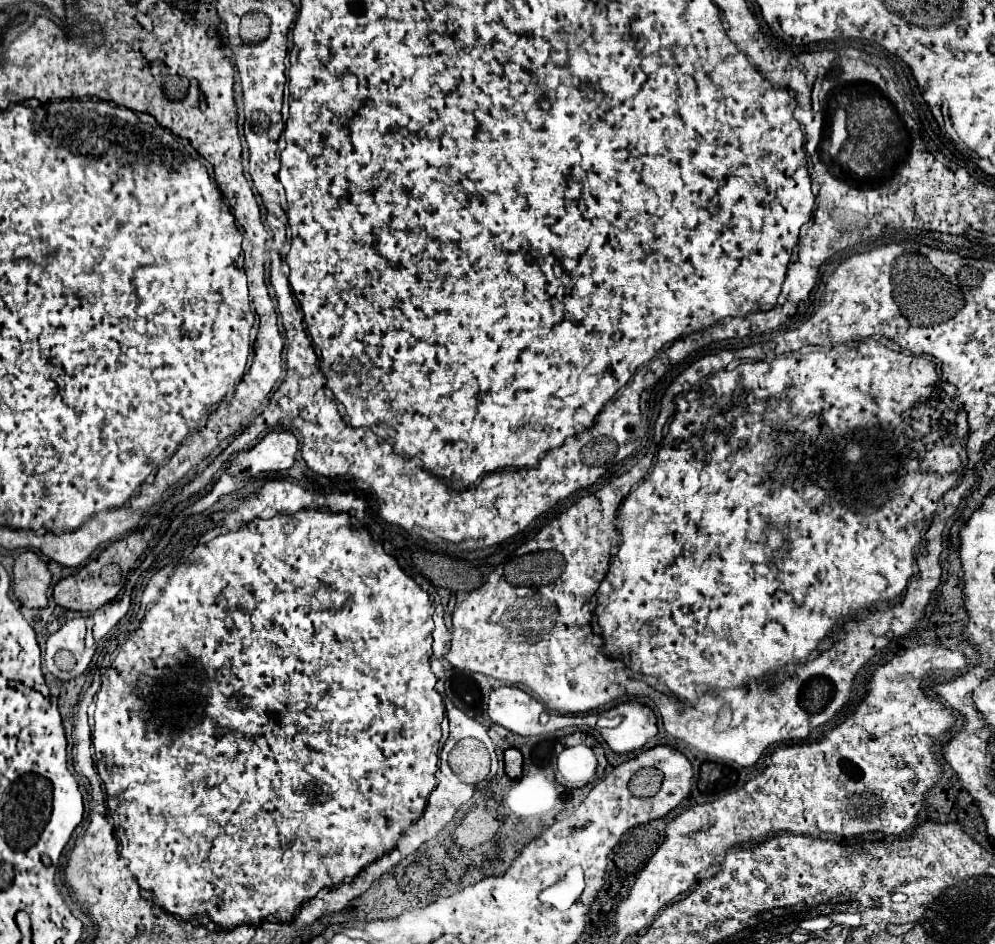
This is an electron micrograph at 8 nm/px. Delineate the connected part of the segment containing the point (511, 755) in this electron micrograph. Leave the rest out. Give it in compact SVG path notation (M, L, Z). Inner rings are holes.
M507 749L505 751L505 771L511 779L519 779L521 777L521 769L523 767L523 757L517 749Z

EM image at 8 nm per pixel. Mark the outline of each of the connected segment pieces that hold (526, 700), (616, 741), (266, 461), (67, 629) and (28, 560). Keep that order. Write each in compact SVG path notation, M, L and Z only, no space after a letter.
M497 687L491 691L489 695L489 717L497 723L503 725L505 729L517 733L517 735L539 735L541 733L541 723L539 723L539 715L545 711L545 707L533 699L529 693L521 691L519 687Z
M629 701L615 707L615 713L623 715L623 721L615 729L599 729L605 743L615 753L637 751L639 743L647 743L657 735L657 719L649 707Z
M273 431L273 433L267 433L255 447L241 451L233 461L231 469L245 471L239 465L248 465L247 471L251 471L253 475L283 471L293 465L295 451L297 451L297 439L293 433Z
M75 617L75 619L69 619L57 633L49 635L47 639L47 651L45 651L45 663L47 663L47 669L51 673L57 673L57 667L53 663L53 657L59 649L67 649L71 653L83 653L85 651L85 619L83 617Z
M25 551L15 559L13 565L13 593L25 607L45 607L47 605L47 587L51 575L47 565L33 553Z

